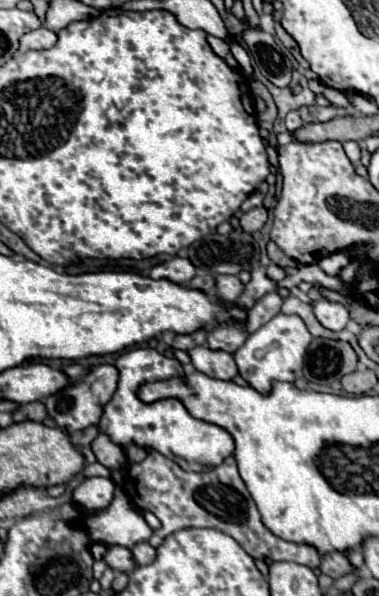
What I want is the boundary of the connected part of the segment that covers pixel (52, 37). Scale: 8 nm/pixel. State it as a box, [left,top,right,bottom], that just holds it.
[19,27,57,51]

